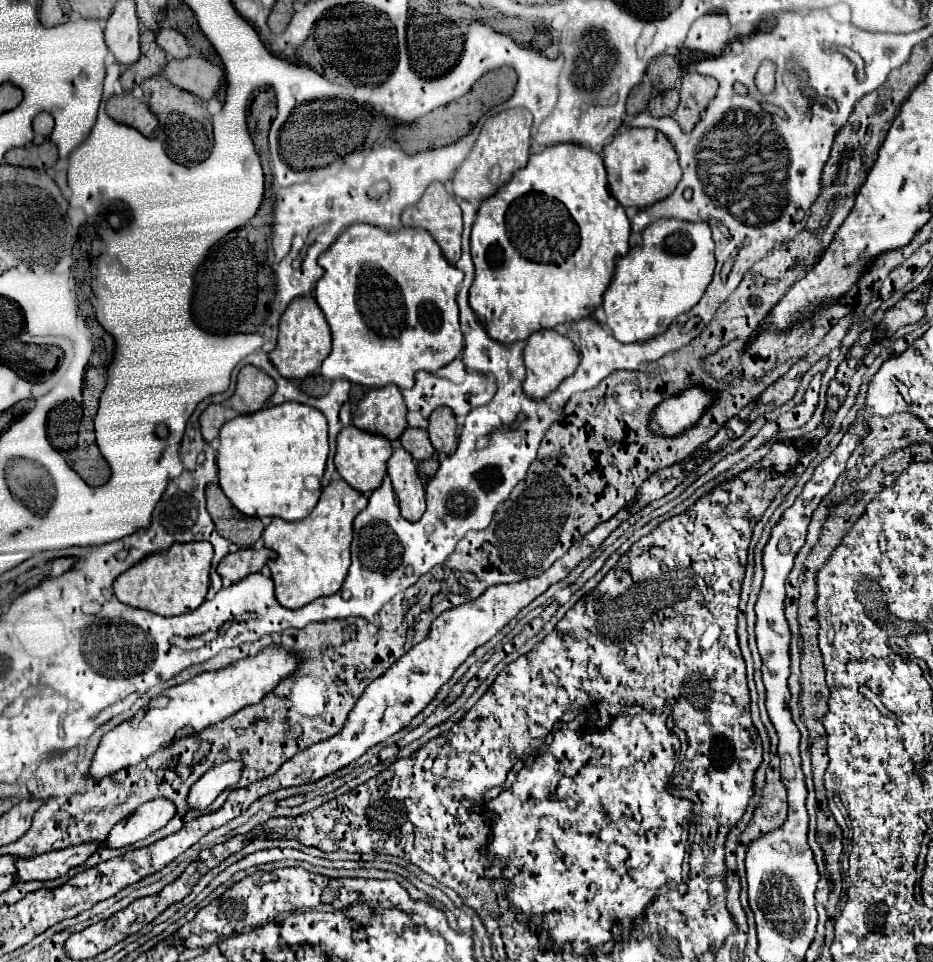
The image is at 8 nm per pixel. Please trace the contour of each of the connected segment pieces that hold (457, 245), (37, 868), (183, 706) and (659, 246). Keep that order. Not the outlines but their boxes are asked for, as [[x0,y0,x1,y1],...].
[[401,181,463,265],[15,843,97,881],[89,647,297,779],[603,219,715,343]]

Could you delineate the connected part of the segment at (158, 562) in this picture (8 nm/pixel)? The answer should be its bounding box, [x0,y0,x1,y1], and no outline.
[113,541,213,615]

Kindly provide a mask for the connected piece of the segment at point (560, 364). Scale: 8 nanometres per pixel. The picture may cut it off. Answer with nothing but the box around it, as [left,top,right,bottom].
[523,329,579,399]

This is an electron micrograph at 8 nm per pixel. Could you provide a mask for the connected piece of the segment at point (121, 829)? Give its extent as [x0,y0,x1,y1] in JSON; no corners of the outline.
[105,799,175,849]

